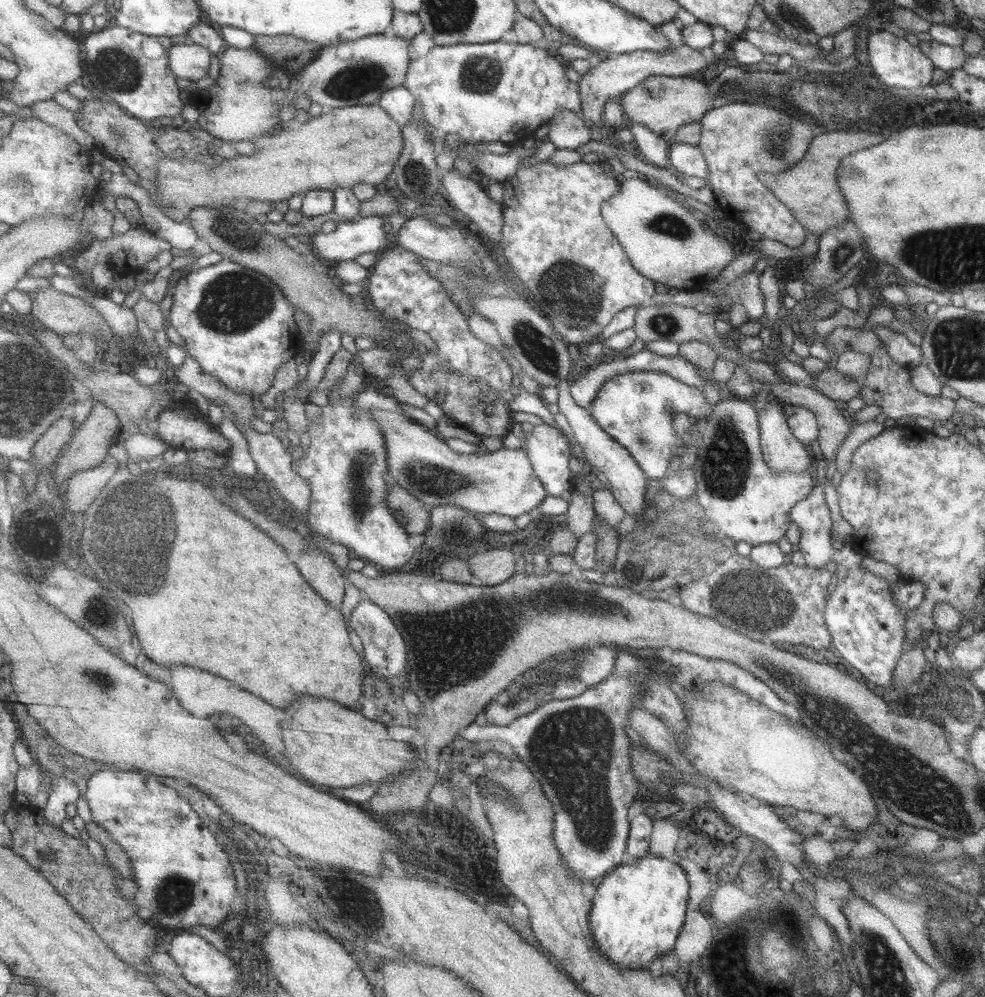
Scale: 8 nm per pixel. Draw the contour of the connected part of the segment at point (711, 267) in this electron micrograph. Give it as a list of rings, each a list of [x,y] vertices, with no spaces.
[[[640,178],[624,179],[620,184],[620,192],[613,194],[612,198],[600,206],[600,214],[609,230],[612,230],[612,233],[619,239],[632,266],[640,271],[641,276],[654,283],[663,283],[667,288],[698,290],[705,283],[714,282],[719,272],[735,256],[731,243],[704,225],[697,213],[686,205],[671,200],[657,186],[643,182]]]

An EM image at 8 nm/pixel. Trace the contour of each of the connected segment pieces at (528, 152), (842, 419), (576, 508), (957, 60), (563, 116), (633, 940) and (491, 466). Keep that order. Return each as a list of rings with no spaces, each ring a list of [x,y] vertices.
[[[525,142],[510,145],[510,151],[504,155],[491,154],[491,152],[485,150],[478,151],[483,151],[481,157],[475,155],[470,162],[487,177],[494,178],[501,183],[509,180],[517,173],[523,158],[529,158],[533,155],[531,145]]]
[[[776,380],[768,386],[780,403],[805,408],[814,415],[818,425],[816,440],[820,453],[827,463],[833,461],[839,446],[853,426],[849,416],[843,410],[837,410],[829,397],[815,391],[809,383],[782,383]]]
[[[589,472],[586,473],[585,479],[578,476],[572,479],[574,487],[568,510],[567,526],[577,540],[590,530],[591,520],[597,517],[593,511],[593,497],[591,496],[597,485],[594,478],[590,477]]]
[[[919,41],[917,48],[932,63],[934,68],[945,72],[960,69],[966,60],[963,49],[933,41]]]
[[[573,110],[557,112],[554,118],[551,118],[549,125],[551,125],[549,138],[559,149],[577,150],[578,146],[591,139],[590,127],[583,125],[578,112],[573,112]]]
[[[649,852],[627,863],[621,863],[609,877],[604,878],[600,886],[592,890],[592,909],[588,925],[592,929],[593,938],[596,939],[598,950],[605,958],[623,968],[648,968],[653,957],[662,957],[663,953],[673,950],[689,904],[689,893],[688,878],[677,863]]]
[[[371,408],[371,412],[387,442],[389,479],[423,500],[427,510],[441,504],[455,504],[477,515],[497,513],[517,518],[533,512],[549,496],[525,450],[497,446],[492,453],[482,456],[461,454],[455,452],[435,430],[408,415],[375,408]]]

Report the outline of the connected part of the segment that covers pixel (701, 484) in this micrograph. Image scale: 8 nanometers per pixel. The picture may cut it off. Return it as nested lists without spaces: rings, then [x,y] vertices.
[[[722,395],[700,427],[701,447],[697,450],[692,469],[697,484],[695,496],[703,509],[708,528],[714,535],[730,538],[735,543],[745,542],[751,547],[763,543],[777,545],[791,524],[789,509],[803,500],[816,484],[813,471],[807,470],[800,474],[774,472],[765,465],[760,449],[757,412],[754,406],[742,398]]]

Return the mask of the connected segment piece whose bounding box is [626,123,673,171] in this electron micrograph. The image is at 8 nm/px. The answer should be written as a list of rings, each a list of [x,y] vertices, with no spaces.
[[[637,123],[626,124],[632,134],[632,140],[639,150],[639,154],[643,156],[643,162],[655,167],[670,169],[668,152],[670,142],[657,136],[643,125]]]

